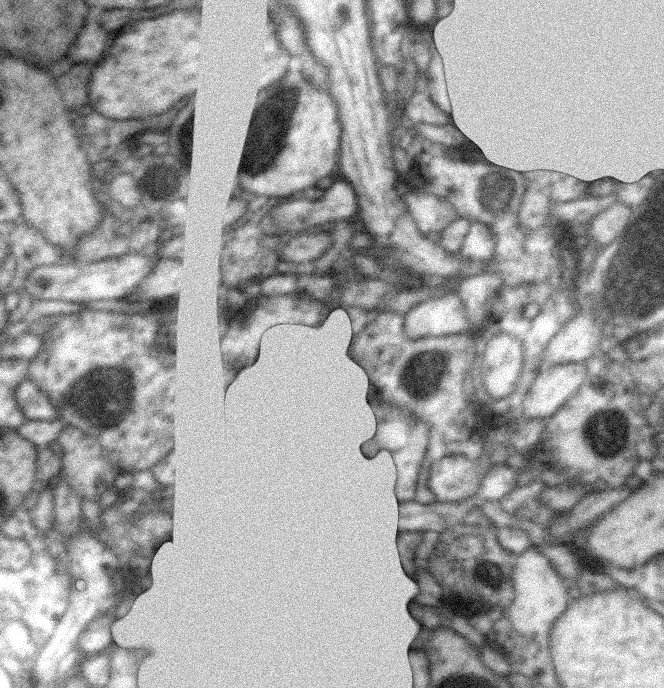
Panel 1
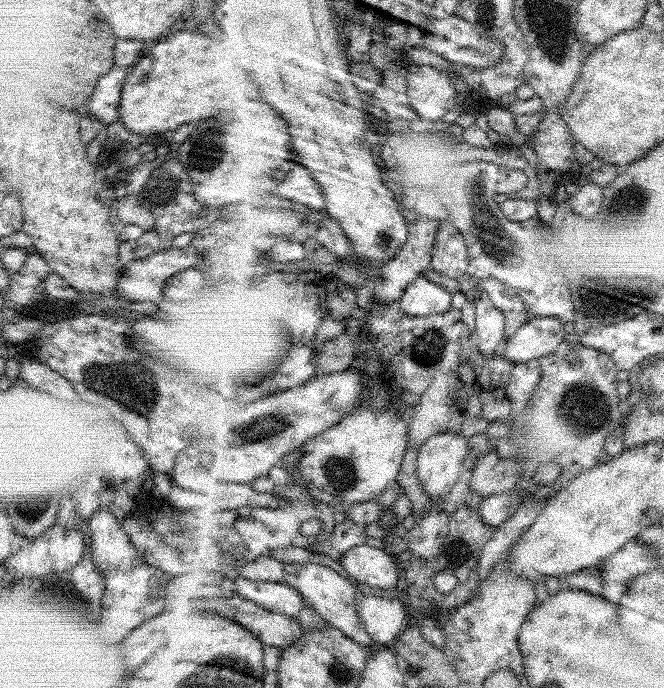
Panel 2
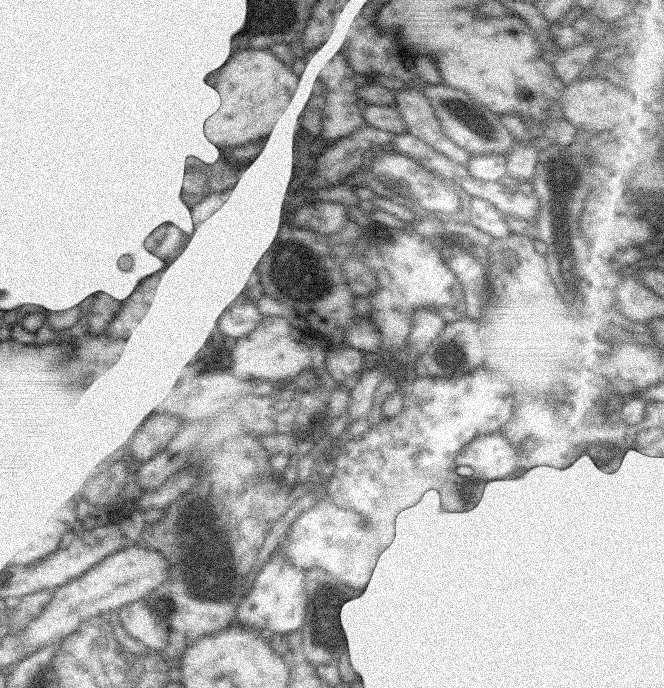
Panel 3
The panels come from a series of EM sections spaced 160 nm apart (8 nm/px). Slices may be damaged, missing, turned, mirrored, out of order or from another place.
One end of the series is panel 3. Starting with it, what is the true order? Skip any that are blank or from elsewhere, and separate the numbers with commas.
3, 1, 2

